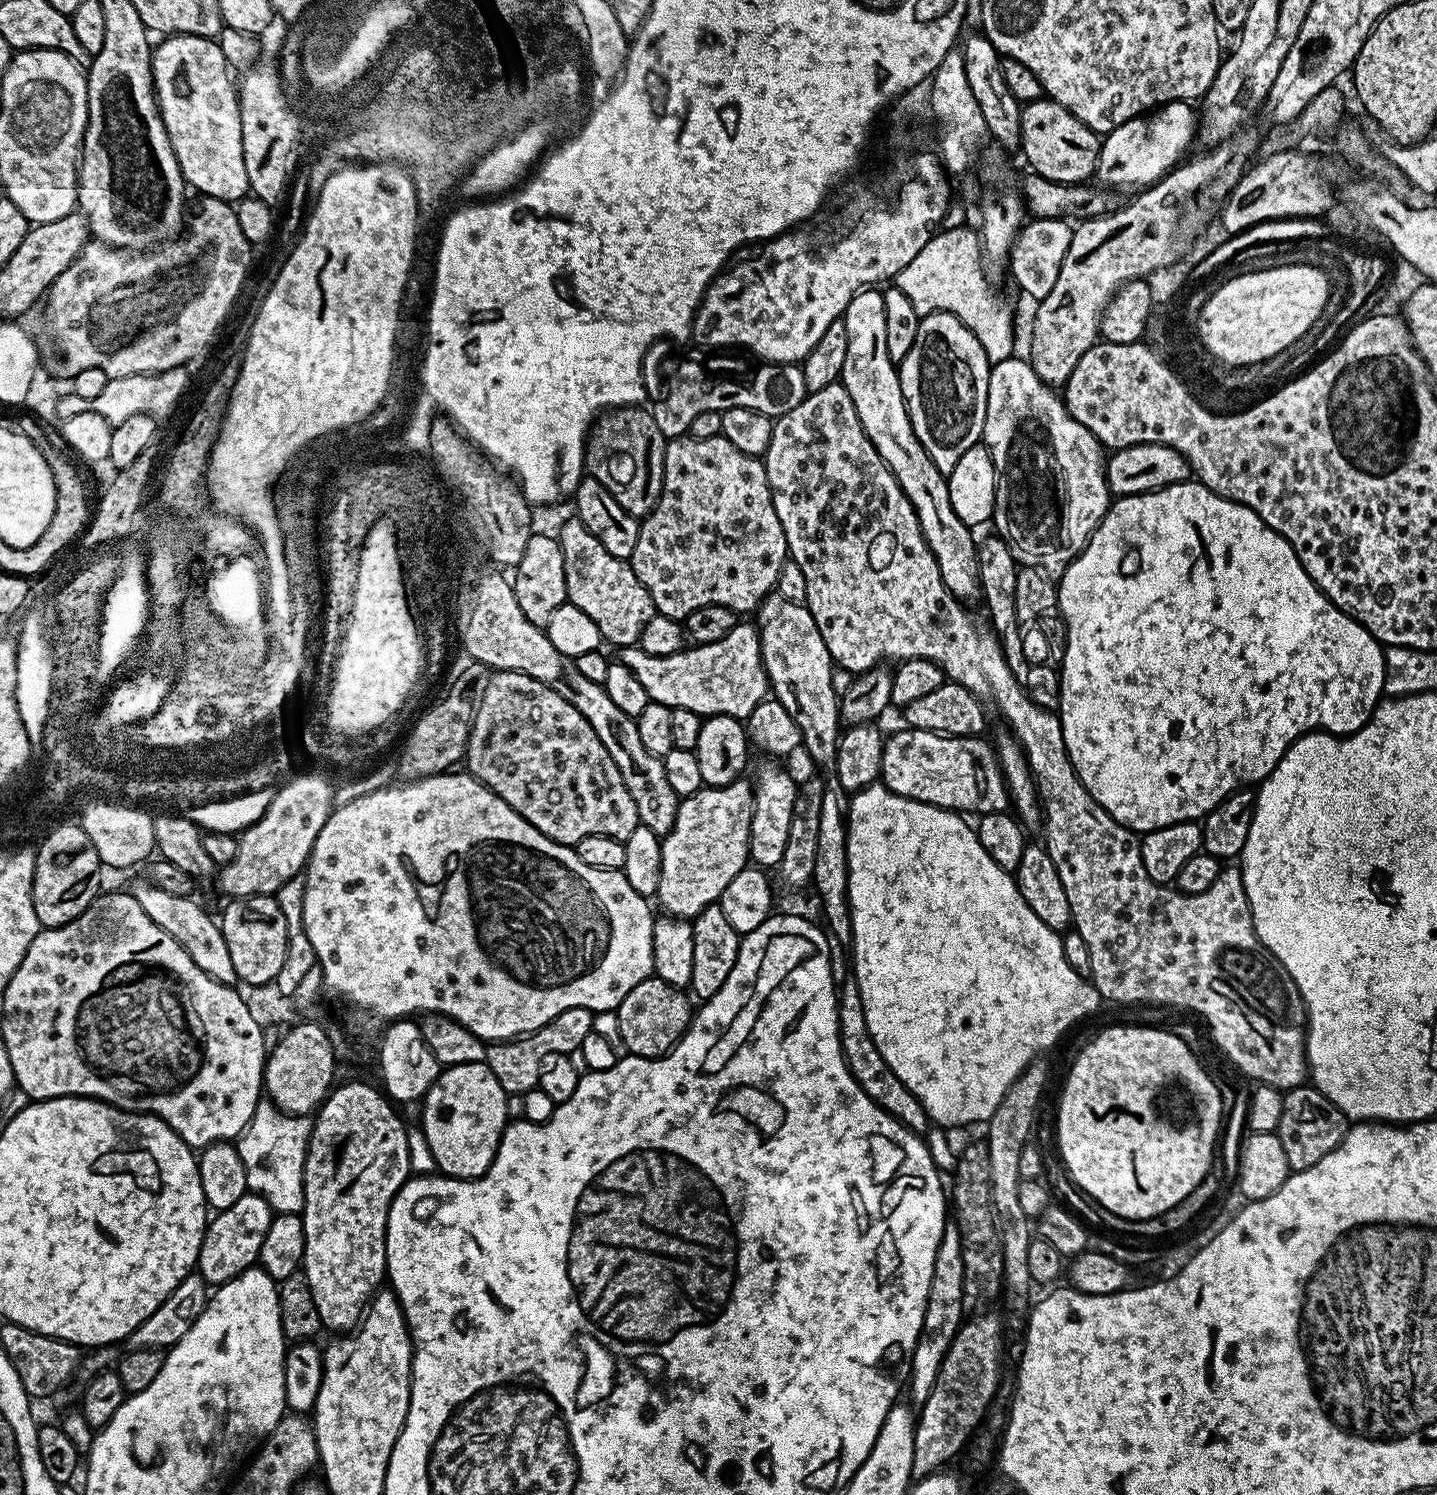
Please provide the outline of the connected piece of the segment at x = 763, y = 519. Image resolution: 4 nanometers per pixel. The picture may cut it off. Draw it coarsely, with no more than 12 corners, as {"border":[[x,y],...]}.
{"border":[[665,446],[630,561],[657,613],[755,613],[789,554],[763,459]]}

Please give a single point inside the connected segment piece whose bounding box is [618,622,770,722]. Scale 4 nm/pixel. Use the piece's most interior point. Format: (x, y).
(726, 678)

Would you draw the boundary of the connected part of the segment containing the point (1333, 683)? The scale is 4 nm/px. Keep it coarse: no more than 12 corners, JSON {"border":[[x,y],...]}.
{"border":[[1121,496],[1058,715],[1137,834],[1203,821],[1384,648],[1254,510]]}

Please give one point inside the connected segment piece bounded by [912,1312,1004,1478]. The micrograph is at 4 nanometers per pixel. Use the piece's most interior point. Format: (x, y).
(970, 1376)

